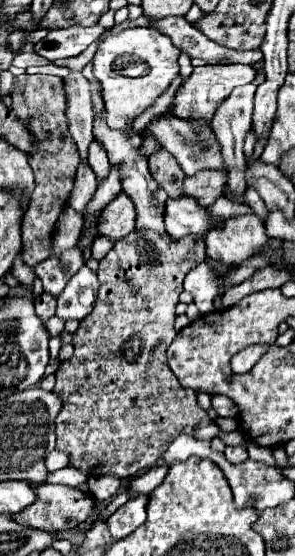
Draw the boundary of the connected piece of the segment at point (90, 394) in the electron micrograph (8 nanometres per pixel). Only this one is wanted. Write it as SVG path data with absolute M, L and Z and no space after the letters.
M134 230L126 238L120 238L100 260L98 278L102 286L94 310L80 322L74 334L72 358L56 370L54 394L62 398L62 410L56 418L56 450L68 452L68 466L78 468L86 476L116 476L126 480L150 470L180 434L198 440L212 440L220 434L216 422L198 406L196 394L182 390L166 364L166 348L176 336L174 308L182 292L182 280L202 260L206 260L202 236L174 240L168 234L160 236L150 230Z

